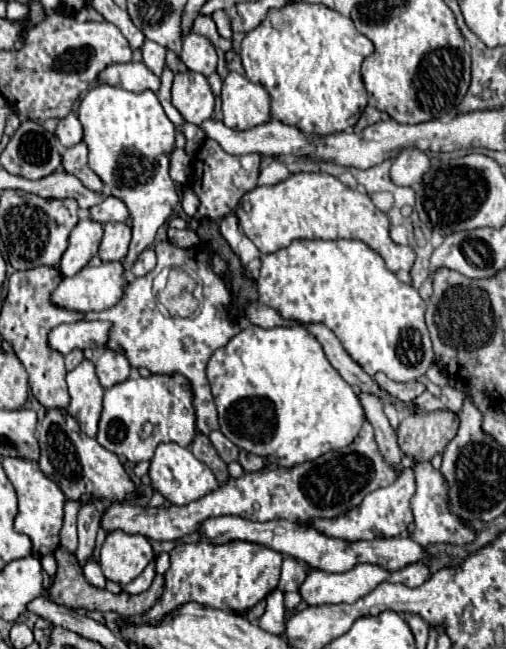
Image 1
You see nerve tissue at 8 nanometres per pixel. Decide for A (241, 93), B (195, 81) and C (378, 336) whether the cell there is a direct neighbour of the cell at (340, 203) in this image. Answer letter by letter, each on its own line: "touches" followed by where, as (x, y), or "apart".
A: apart
B: apart
C: touches (335, 239)

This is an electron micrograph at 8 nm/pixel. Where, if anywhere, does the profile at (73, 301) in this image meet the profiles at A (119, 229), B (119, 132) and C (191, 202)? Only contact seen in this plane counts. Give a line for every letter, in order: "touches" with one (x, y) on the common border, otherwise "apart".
A: touches (111, 261)
B: touches (123, 269)
C: apart

